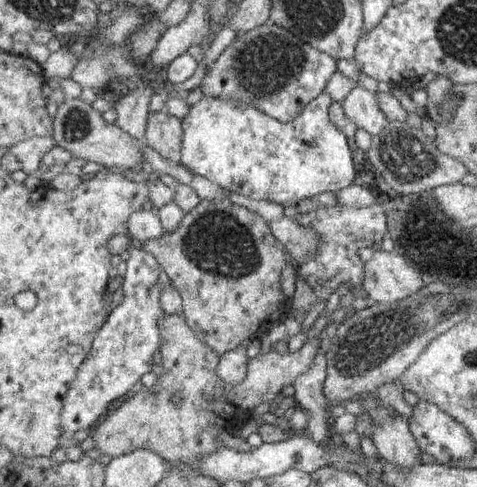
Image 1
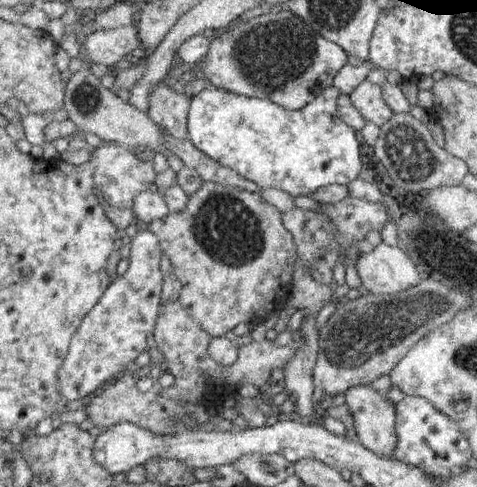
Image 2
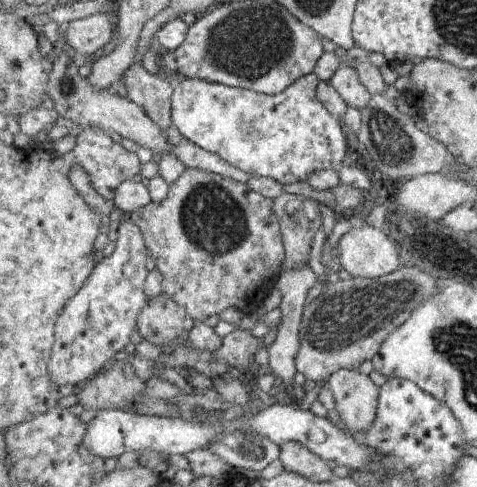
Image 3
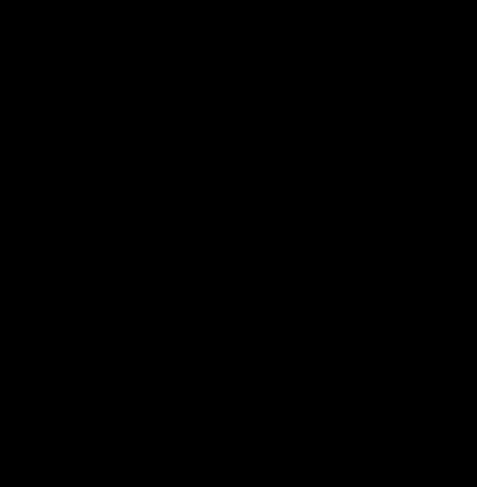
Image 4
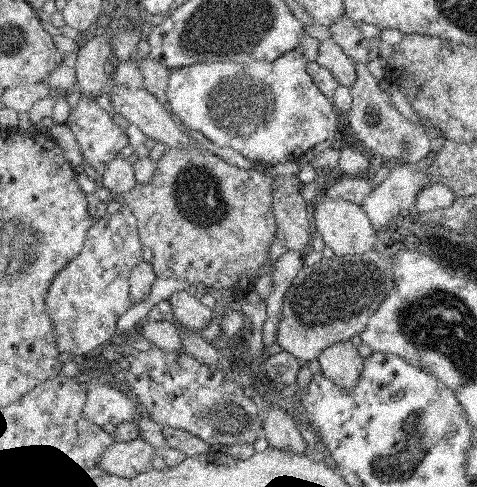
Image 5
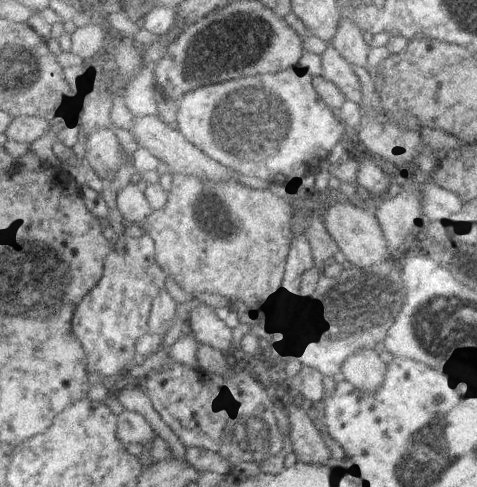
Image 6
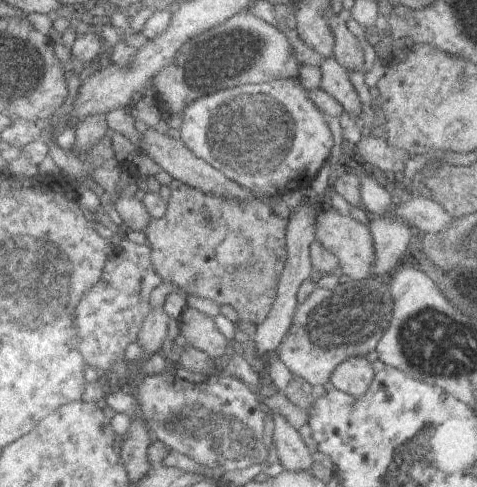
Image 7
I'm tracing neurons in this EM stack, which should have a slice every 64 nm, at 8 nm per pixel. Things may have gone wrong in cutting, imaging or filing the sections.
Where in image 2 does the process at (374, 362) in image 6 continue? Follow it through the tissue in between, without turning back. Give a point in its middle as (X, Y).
(375, 420)

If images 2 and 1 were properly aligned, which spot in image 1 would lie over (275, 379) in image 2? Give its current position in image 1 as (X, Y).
(284, 392)

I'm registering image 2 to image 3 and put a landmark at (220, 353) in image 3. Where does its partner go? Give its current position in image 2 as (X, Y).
(236, 367)

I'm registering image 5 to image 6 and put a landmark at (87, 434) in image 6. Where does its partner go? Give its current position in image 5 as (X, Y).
(62, 408)

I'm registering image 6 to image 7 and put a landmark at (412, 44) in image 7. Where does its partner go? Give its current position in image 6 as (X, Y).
(411, 30)

